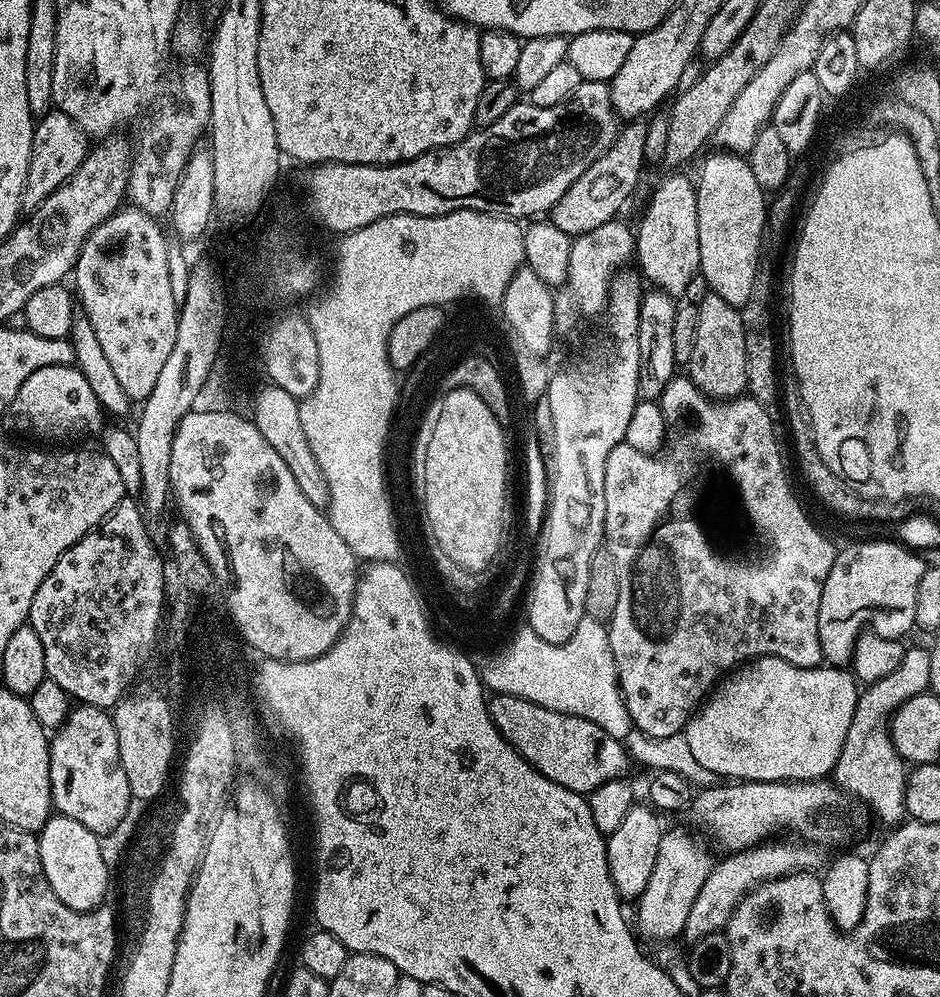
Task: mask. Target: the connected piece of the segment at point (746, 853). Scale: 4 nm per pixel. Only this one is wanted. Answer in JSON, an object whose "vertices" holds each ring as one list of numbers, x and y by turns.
{"vertices":[[769,838,752,848,728,852,725,860,717,859,710,874,706,874,706,882,702,882,702,890,698,890,698,898,694,898,694,906,690,906,690,914,686,917,683,939,686,938,685,941,691,945,698,942,698,938,706,938,706,934,727,929,732,911,736,909,738,902,742,902,747,892,760,884,788,876,792,872,807,872,816,870,816,867,819,869,820,852,821,849,817,845,801,842,796,838]]}

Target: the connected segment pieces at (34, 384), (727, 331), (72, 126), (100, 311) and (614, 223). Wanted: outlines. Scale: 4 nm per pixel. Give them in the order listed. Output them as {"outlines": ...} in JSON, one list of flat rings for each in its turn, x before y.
{"outlines":[[[72,364,44,366,35,370,23,382,10,407,10,417,20,428,29,428,36,436,45,436,52,440,56,432,68,436,77,432,84,436,87,432,99,433,105,427,105,409,92,396,90,382]],[[711,294,702,298,702,302,698,304,694,354,690,354,686,375,710,400,735,400,737,396,745,395,748,386,746,328,741,309,730,306,730,302]],[[53,110,35,121,32,129,32,149,30,150,30,166,26,170,24,193,20,199,21,209,37,208,58,186,62,186,82,166,90,151,90,138,80,129,78,122,66,113]],[[121,207,88,235,74,269,74,292,78,297,79,307,90,326,94,326,94,336,101,343,102,351,106,354,122,390,126,390,129,401,132,402,143,402,154,390,158,374,161,373,166,358,170,358,170,350,174,350,180,321,178,301,170,286,172,264,168,260,168,244,164,241,163,230,156,224,159,223,153,217,147,216,141,208]],[[617,218,575,237,570,250,570,266,563,284,554,292,554,322,557,333,572,332,583,320,591,316,599,317,608,304,608,291,616,273,625,267,627,260,633,259,636,238,633,229]]]}

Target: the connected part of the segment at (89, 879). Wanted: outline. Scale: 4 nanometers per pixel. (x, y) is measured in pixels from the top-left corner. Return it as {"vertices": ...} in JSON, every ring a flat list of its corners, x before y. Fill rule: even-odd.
{"vertices":[[53,814,48,817,44,827,38,833,40,841,40,857,42,858,42,870,58,898,66,902,79,912,90,912,94,908,101,907,105,903,104,895,108,892,108,864,104,861,104,852,100,849,102,844,101,837,96,836,82,822,74,822,74,818,66,818,59,814]]}

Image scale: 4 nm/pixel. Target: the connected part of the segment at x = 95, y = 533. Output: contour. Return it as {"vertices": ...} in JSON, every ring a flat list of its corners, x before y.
{"vertices":[[125,498,118,502,118,506,106,517,99,526,92,529,91,532,82,537,78,542,74,542,74,546,70,546,70,550,66,550,58,558,58,562,54,562,54,570,50,570,50,574,46,574,46,578,38,586,38,594,34,594,34,602,30,602,30,614,28,615,28,624,34,630,34,634,38,634,38,639,42,642,42,650,46,654,46,677,47,679,58,682,58,686,62,686,62,690,66,690,66,694,73,701,80,704,89,704,95,708,103,708,105,710,115,709,121,700,125,699,128,683,136,676,136,671,143,666,148,660,148,655,152,652,152,646,158,642,158,632,156,636,156,628,152,623,156,619,163,617,166,612,165,598,163,592,163,564,164,556,156,549,156,544,152,541,152,536,148,533,149,521,146,514,139,503,136,504,132,498]]}

